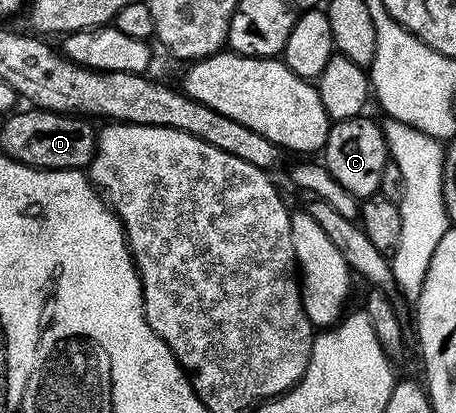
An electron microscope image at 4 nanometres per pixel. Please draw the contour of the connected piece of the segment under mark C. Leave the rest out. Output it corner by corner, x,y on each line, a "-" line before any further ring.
365,117
332,121
321,151
322,165
327,167
333,180
337,180
337,184
341,184
345,192
360,200
379,193
381,176
385,173
385,164
389,160
387,137
383,134
383,126

